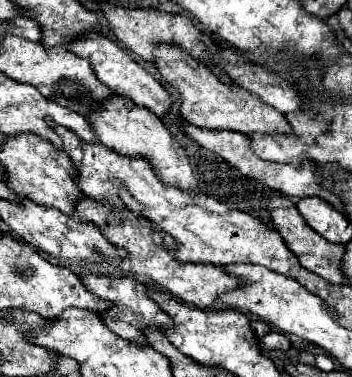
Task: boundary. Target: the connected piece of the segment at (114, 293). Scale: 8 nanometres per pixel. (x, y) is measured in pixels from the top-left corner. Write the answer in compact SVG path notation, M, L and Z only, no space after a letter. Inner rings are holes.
M83 270L79 276L81 276L81 282L85 284L85 288L87 288L89 292L97 294L97 296L103 298L103 300L113 302L113 306L111 306L109 310L97 312L97 316L103 318L105 326L107 326L111 332L115 332L117 336L121 336L121 338L125 338L125 340L129 340L129 342L147 344L147 340L145 340L145 336L143 336L143 330L141 330L143 326L147 326L147 324L157 326L157 328L171 328L171 326L173 326L171 318L147 296L145 286L139 284L139 282L135 282L133 278L127 278L127 276L119 278L119 276L115 276L115 274L93 274L93 272L89 272L89 270Z

